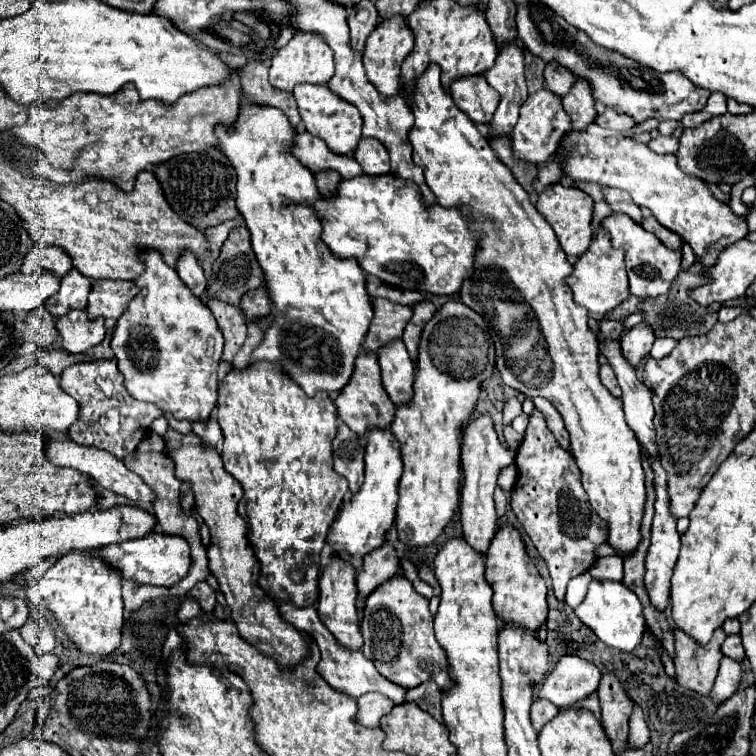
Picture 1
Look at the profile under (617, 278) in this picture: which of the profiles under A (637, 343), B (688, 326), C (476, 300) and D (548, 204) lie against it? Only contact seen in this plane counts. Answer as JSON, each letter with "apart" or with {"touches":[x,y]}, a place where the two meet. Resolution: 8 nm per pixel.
{"A":"apart","B":{"touches":[617,306]},"C":{"touches":[575,300]},"D":{"touches":[588,245]}}

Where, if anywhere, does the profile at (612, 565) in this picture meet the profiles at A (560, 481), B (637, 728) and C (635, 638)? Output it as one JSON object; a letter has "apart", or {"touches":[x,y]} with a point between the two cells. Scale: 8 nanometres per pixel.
{"A":{"touches":[592,564]},"B":"apart","C":{"touches":[607,579]}}

